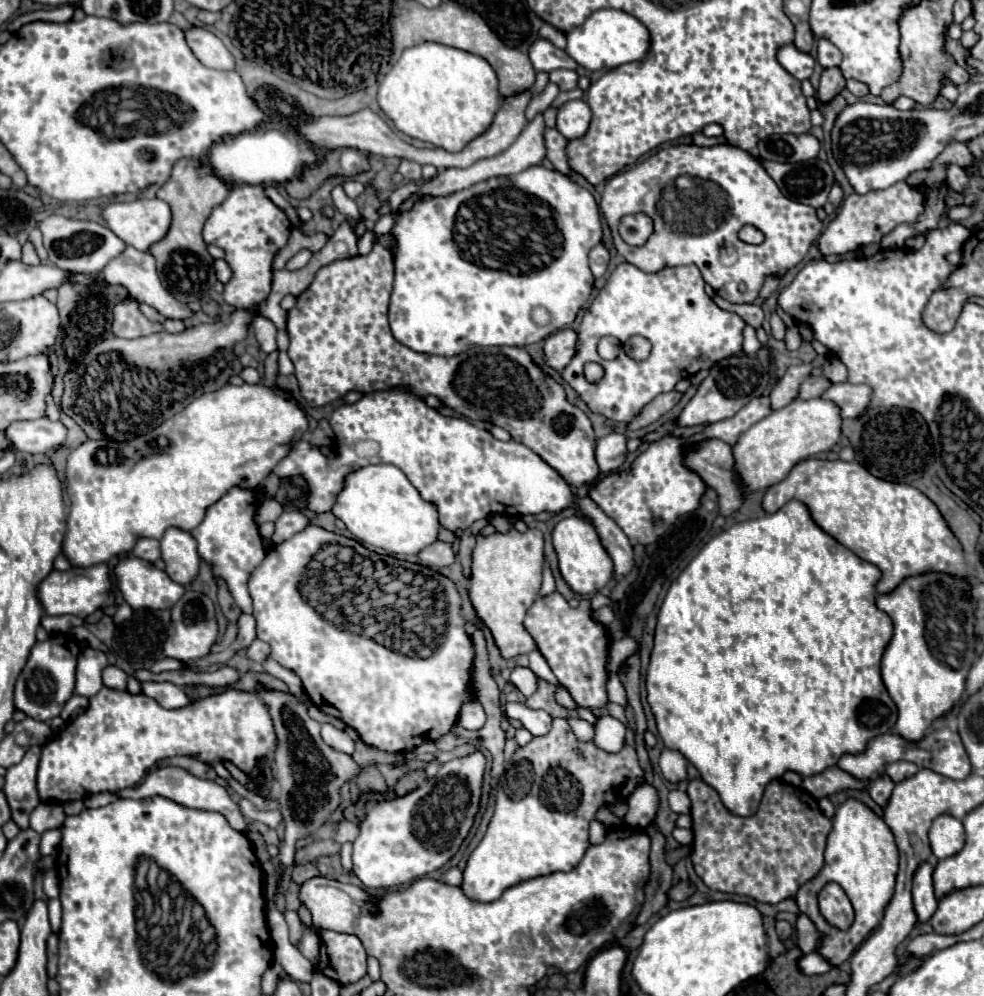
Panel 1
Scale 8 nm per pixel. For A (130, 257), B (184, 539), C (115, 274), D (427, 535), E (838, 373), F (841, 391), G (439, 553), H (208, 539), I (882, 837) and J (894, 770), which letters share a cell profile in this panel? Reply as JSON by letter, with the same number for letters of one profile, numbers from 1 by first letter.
{"A":1,"B":2,"C":1,"D":3,"E":4,"F":5,"G":6,"H":7,"I":8,"J":9}

